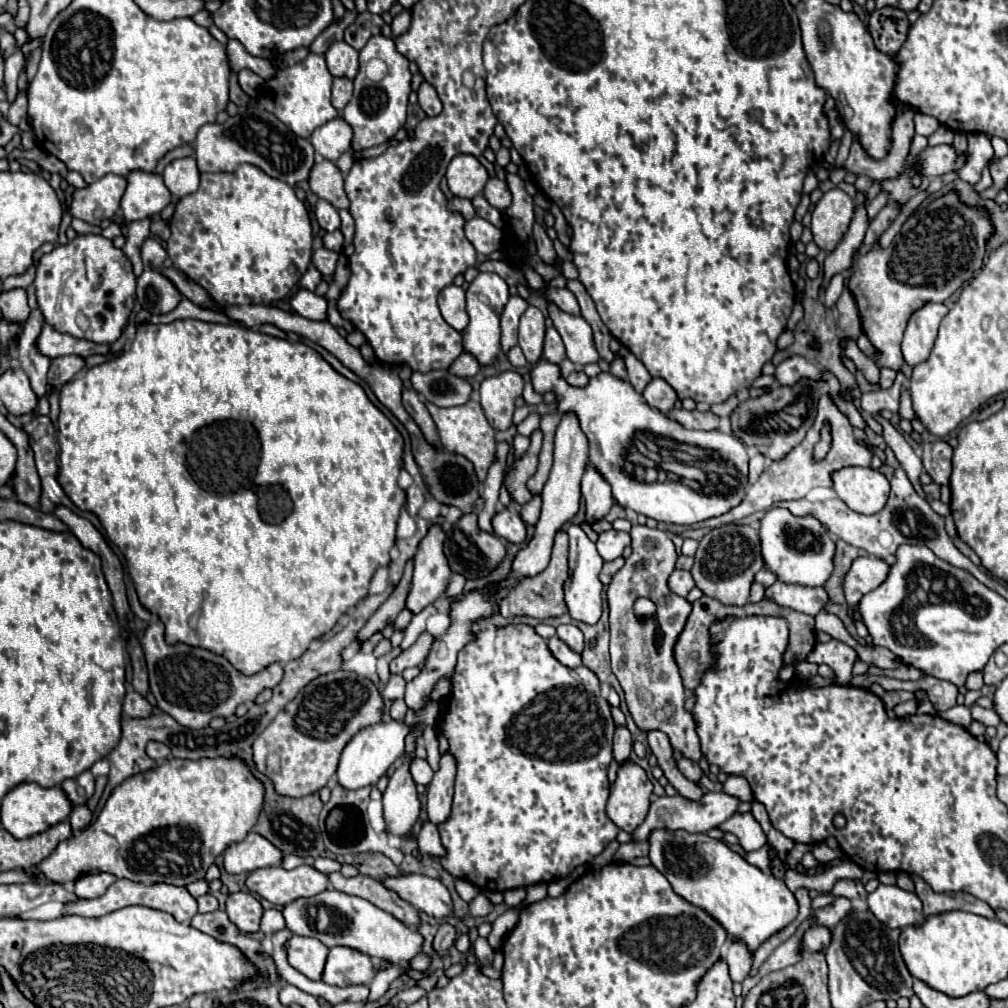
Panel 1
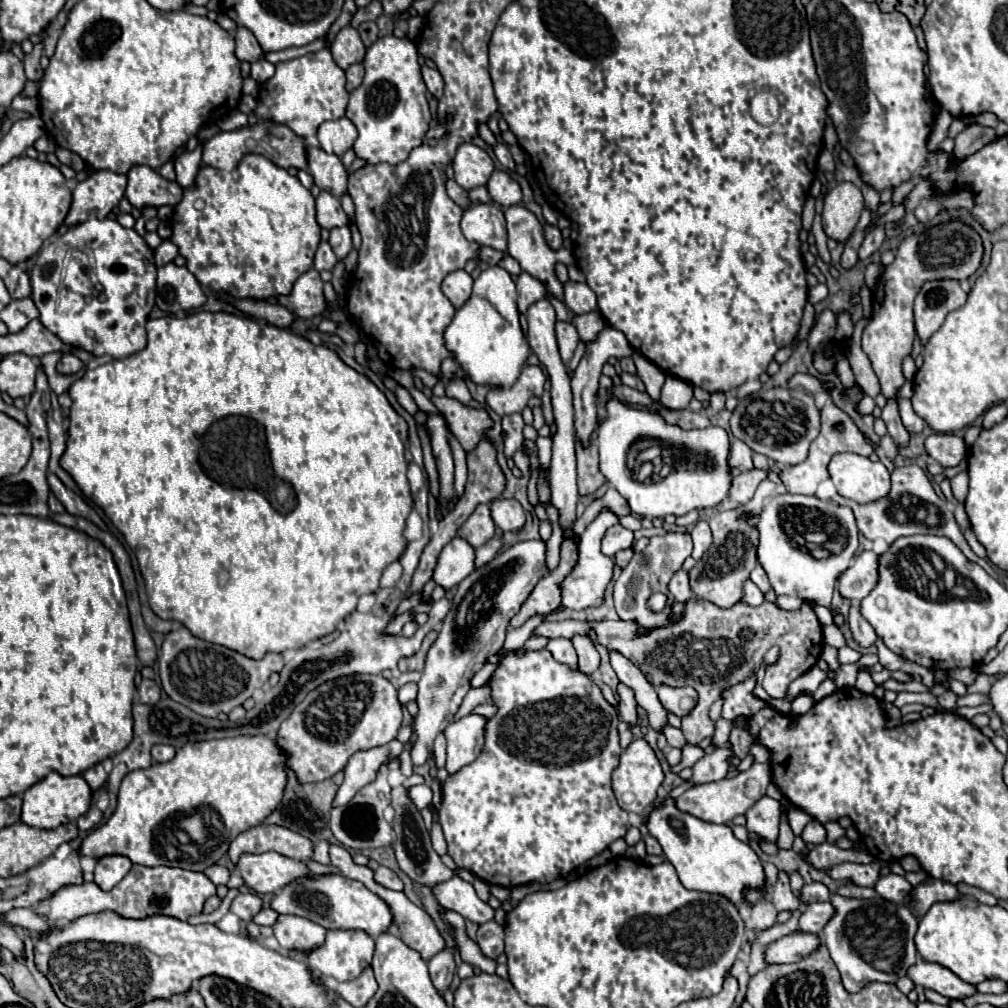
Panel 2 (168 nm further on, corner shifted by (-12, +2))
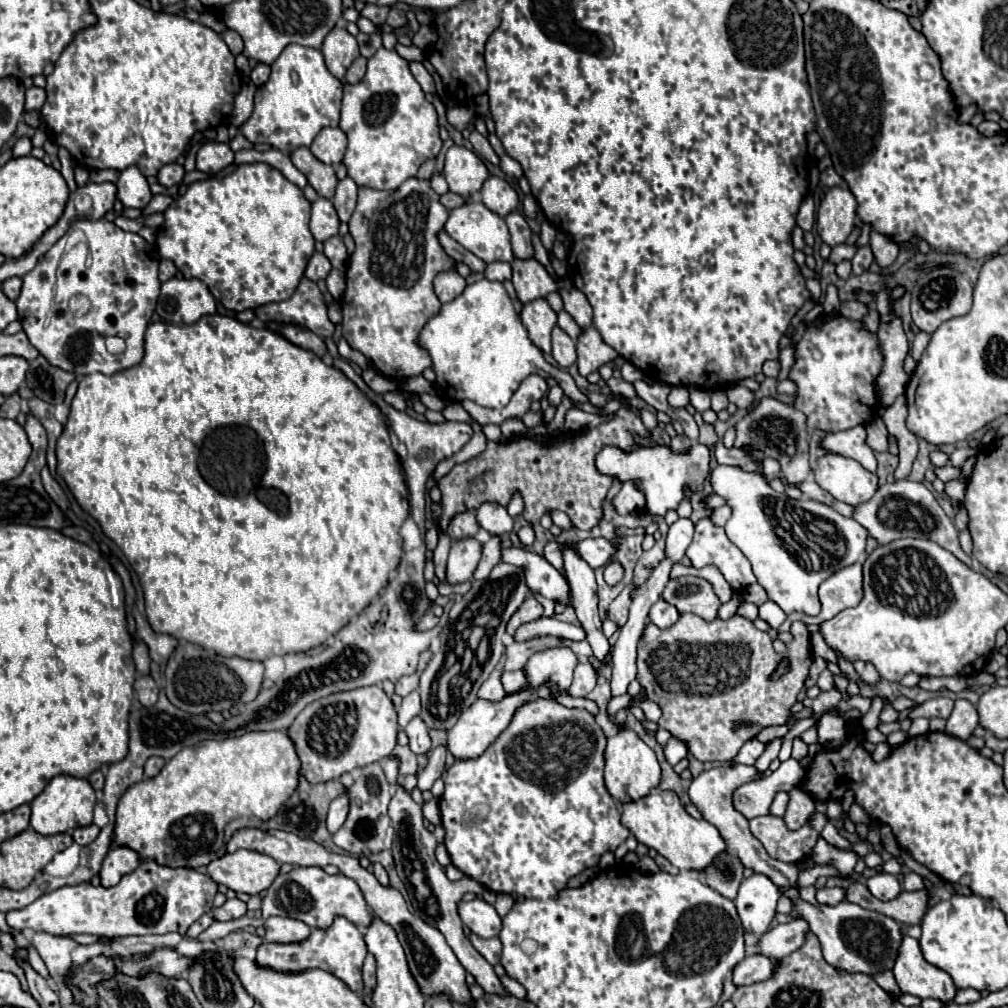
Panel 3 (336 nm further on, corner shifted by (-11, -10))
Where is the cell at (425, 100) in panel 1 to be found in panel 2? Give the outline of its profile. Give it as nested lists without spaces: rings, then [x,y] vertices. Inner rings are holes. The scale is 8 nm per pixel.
[[[422,66],[422,78],[424,78],[424,82],[426,82],[428,90],[430,90],[436,98],[440,98],[440,96],[442,96],[442,90],[444,90],[444,82],[442,82],[440,72],[438,72],[438,70],[434,70],[434,68]]]

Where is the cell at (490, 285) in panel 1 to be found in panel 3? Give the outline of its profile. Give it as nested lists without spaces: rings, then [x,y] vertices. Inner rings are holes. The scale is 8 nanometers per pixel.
[[[483,278],[475,284],[469,284],[459,298],[455,298],[449,304],[443,304],[439,314],[433,316],[425,324],[425,328],[419,334],[419,342],[431,354],[433,370],[437,372],[437,384],[439,384],[439,386],[435,386],[437,394],[441,396],[441,392],[443,392],[443,394],[451,396],[451,398],[443,398],[443,400],[461,402],[461,400],[469,398],[469,400],[477,402],[479,406],[485,406],[485,408],[503,408],[503,406],[507,406],[507,402],[511,400],[511,396],[519,388],[519,384],[527,376],[537,374],[541,378],[555,380],[563,388],[565,396],[569,396],[577,402],[589,402],[587,394],[575,384],[571,374],[567,374],[561,368],[553,368],[551,364],[547,364],[545,358],[543,358],[543,352],[531,344],[527,330],[521,324],[521,320],[519,320],[519,316],[513,308],[513,302],[511,302],[511,298],[509,298],[509,294],[507,294],[507,290],[503,288],[501,282],[491,282],[491,280]]]

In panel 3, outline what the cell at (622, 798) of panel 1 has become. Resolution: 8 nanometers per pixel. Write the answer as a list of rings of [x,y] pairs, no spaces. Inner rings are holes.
[[[629,728],[621,730],[617,736],[607,740],[607,750],[605,750],[605,786],[609,794],[619,802],[635,802],[651,794],[659,786],[661,780],[661,768],[655,758],[655,752]]]

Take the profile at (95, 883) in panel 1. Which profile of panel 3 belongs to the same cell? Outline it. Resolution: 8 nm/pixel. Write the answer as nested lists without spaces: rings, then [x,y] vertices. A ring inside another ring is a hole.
[[[113,846],[105,860],[103,860],[103,866],[101,866],[101,886],[103,888],[111,888],[111,886],[117,886],[119,880],[125,876],[125,874],[131,874],[135,868],[139,866],[139,858],[137,854],[131,854],[131,850],[127,848],[119,848],[119,846]]]

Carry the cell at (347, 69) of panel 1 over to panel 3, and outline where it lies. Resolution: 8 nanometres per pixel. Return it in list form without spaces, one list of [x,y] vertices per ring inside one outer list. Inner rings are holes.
[[[333,28],[323,40],[321,54],[325,56],[327,70],[335,78],[343,80],[351,62],[359,56],[359,46],[357,46],[357,40],[345,28]]]

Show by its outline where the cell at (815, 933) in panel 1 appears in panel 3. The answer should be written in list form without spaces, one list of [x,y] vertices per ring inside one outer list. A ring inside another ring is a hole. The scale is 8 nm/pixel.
[[[751,954],[751,956],[745,956],[743,962],[739,962],[739,966],[735,966],[733,982],[735,986],[755,984],[771,978],[777,972],[777,968],[779,968],[777,960],[763,954]]]

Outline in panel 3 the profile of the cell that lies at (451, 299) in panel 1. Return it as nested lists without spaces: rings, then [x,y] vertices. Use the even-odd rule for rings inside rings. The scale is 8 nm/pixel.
[[[447,270],[443,274],[437,274],[435,278],[435,294],[441,304],[447,304],[455,300],[459,294],[463,294],[467,282],[457,274],[457,270]]]

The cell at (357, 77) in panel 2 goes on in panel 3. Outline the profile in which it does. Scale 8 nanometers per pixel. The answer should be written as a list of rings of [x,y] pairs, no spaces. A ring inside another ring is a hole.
[[[363,56],[355,58],[355,62],[351,64],[351,68],[345,74],[345,84],[357,84],[357,82],[361,82],[363,76],[365,76],[365,66],[367,66],[367,60]]]

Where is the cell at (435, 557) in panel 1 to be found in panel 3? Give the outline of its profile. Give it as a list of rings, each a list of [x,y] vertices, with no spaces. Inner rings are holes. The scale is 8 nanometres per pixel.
[[[475,537],[452,541],[445,572],[447,584],[469,582],[479,564],[481,552],[482,546]]]

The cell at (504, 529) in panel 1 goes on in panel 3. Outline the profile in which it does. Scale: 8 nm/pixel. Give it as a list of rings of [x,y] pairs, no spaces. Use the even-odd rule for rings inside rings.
[[[483,504],[477,510],[477,522],[493,536],[507,536],[509,532],[513,532],[513,518],[499,504]]]

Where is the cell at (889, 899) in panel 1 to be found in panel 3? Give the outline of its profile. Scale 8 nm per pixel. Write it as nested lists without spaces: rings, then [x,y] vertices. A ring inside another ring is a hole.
[[[875,874],[873,878],[867,880],[867,888],[871,890],[871,894],[879,900],[895,900],[899,894],[901,894],[901,884],[897,880],[897,876],[891,876],[891,874]]]

